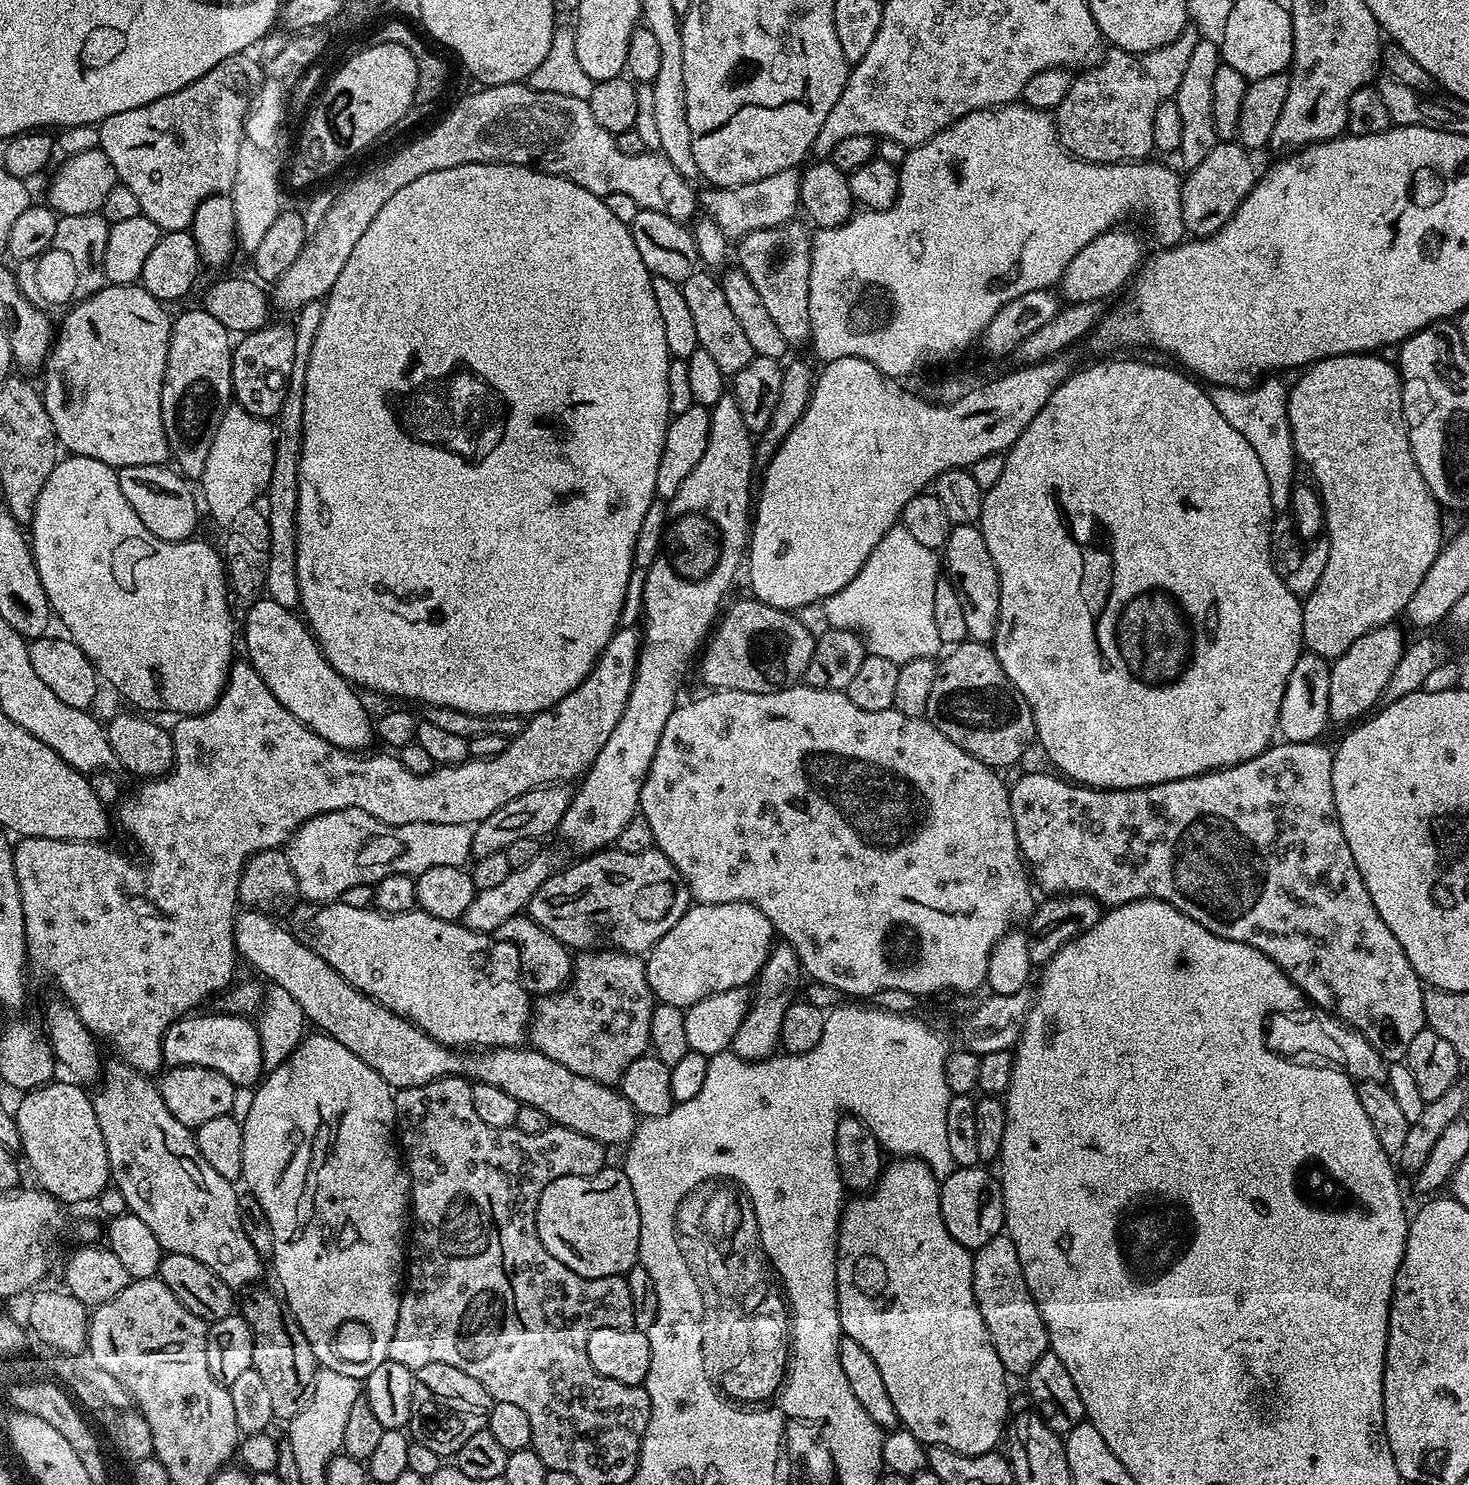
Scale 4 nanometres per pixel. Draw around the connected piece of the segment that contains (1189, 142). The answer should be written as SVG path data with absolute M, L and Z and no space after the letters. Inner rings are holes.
M1200 39L1194 46L1194 54L1190 54L1190 62L1186 62L1186 70L1182 70L1182 82L1178 82L1175 102L1178 114L1182 118L1182 142L1178 159L1185 164L1185 169L1191 170L1198 162L1206 159L1206 154L1214 150L1218 143L1214 130L1214 73L1222 63L1219 47L1208 40Z

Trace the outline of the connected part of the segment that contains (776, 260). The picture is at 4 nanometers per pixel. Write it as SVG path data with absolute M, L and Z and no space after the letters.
M789 222L777 228L754 230L739 237L740 271L754 282L754 290L762 298L762 306L770 314L774 326L778 326L782 338L790 346L809 343L812 335L810 326L810 254L813 233L809 225Z

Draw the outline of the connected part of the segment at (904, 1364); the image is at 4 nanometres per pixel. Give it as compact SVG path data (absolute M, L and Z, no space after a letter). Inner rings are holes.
M896 1158L881 1172L875 1188L867 1194L853 1195L843 1205L840 1213L840 1230L836 1234L836 1297L840 1330L847 1339L858 1342L858 1346L862 1346L862 1350L866 1350L870 1358L874 1358L874 1366L878 1366L878 1374L882 1374L882 1386L886 1386L886 1394L890 1394L890 1402L894 1402L896 1419L903 1427L910 1430L910 1434L914 1434L914 1438L918 1438L925 1446L937 1444L946 1446L958 1454L977 1456L993 1451L997 1447L996 1443L999 1440L1001 1443L1005 1439L1010 1415L1010 1395L1008 1396L1010 1377L1004 1371L1002 1358L998 1358L998 1350L994 1350L990 1330L986 1330L986 1322L974 1298L973 1253L958 1242L954 1242L950 1230L946 1230L946 1222L942 1222L940 1185L941 1181L924 1161Z

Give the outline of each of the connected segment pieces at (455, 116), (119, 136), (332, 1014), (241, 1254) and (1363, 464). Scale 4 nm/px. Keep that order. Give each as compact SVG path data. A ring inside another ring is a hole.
M528 82L494 84L476 91L480 92L472 92L469 96L462 97L425 136L410 141L405 148L398 149L385 164L380 164L373 172L358 177L349 188L335 193L332 204L324 215L324 221L316 225L309 235L302 254L298 254L294 264L271 285L270 304L273 309L298 310L314 300L323 301L334 282L338 282L338 274L342 274L346 258L350 258L354 246L358 246L358 238L362 238L362 234L366 234L366 226L374 222L374 214L378 214L378 210L382 210L382 206L386 206L389 198L402 190L402 186L410 186L414 178L422 178L422 174L430 174L434 170L446 170L463 164L522 164L540 172L548 172L551 176L564 176L601 198L610 194L630 194L630 198L634 198L639 208L658 210L658 214L670 214L670 218L681 222L691 221L697 215L693 181L680 174L659 151L622 154L622 150L618 150L616 145L615 135L594 122L594 114L590 114L587 99L570 97L568 94L547 93L546 90L532 88Z
M247 53L231 55L230 58L218 62L214 66L214 70L210 70L202 78L198 78L192 84L188 84L182 90L178 90L174 94L170 94L166 98L158 98L154 102L150 102L146 106L138 106L134 110L126 110L122 114L114 114L110 118L101 120L98 125L100 131L100 140L98 146L106 154L106 158L110 158L110 162L116 171L117 181L126 186L130 186L130 191L138 197L138 206L142 215L150 218L150 222L154 222L164 232L182 232L191 225L194 218L194 210L198 208L200 203L210 196L218 196L228 194L232 191L232 183L234 182L234 174L238 170L238 150L240 149L240 141L244 139L244 115L248 112L248 102L252 99L257 88L262 83L260 77L260 68L262 72L262 64L250 58Z
M244 910L237 915L234 925L233 944L237 955L256 970L263 979L268 978L271 985L278 986L292 996L303 1010L305 1019L312 1025L316 1024L319 1031L332 1036L341 1042L351 1053L357 1054L394 1090L413 1088L441 1080L443 1076L463 1076L469 1081L498 1086L498 1090L506 1090L510 1098L526 1106L534 1106L548 1116L553 1125L578 1130L597 1140L599 1144L627 1145L636 1132L638 1113L632 1104L615 1087L599 1084L590 1078L582 1078L582 1074L574 1074L574 1070L566 1070L562 1062L554 1062L554 1058L546 1058L546 1054L536 1051L531 1046L514 1048L481 1048L479 1050L461 1050L447 1048L440 1044L430 1034L426 1034L417 1024L411 1024L406 1018L394 1014L378 1001L362 994L357 988L350 986L332 966L325 962L303 939L294 932L287 932L276 921L275 915L255 910Z
M119 1058L105 1063L98 1087L92 1096L94 1114L98 1118L98 1126L102 1130L102 1138L106 1142L108 1170L110 1180L115 1187L122 1190L122 1198L126 1198L128 1211L133 1212L158 1238L164 1252L174 1254L190 1254L202 1262L202 1266L210 1266L222 1282L226 1282L234 1290L244 1290L255 1285L256 1280L266 1268L265 1257L250 1246L250 1238L242 1234L238 1222L238 1202L240 1196L236 1192L237 1185L233 1181L222 1178L209 1164L196 1145L193 1129L182 1126L170 1110L166 1110L166 1102L162 1102L160 1089L152 1084L145 1073L134 1070Z
M1353 354L1351 356L1327 356L1316 364L1307 365L1299 373L1296 385L1287 389L1288 418L1290 434L1293 436L1293 450L1295 458L1312 471L1311 479L1320 494L1324 504L1324 527L1326 529L1326 543L1328 557L1326 570L1322 570L1322 578L1318 578L1318 586L1303 601L1304 648L1309 653L1323 656L1328 662L1337 660L1362 634L1370 634L1370 630L1382 627L1383 624L1393 623L1396 615L1403 613L1408 607L1410 598L1414 598L1414 590L1418 590L1422 578L1426 578L1426 570L1434 566L1434 558L1438 558L1442 545L1445 543L1444 524L1440 521L1442 509L1432 496L1432 491L1426 486L1422 474L1412 457L1410 442L1408 441L1409 421L1404 421L1404 388L1400 379L1400 370L1395 363L1386 361L1380 354Z

